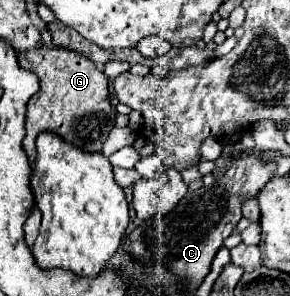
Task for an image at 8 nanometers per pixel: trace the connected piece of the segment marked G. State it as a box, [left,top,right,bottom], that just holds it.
[18,47,114,165]

